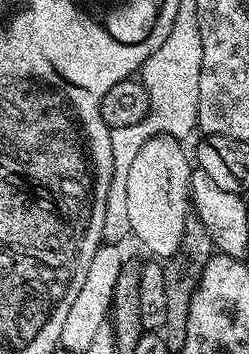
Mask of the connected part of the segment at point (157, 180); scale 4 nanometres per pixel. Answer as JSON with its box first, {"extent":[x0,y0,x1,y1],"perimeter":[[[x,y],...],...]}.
{"extent":[123,132,191,260],"perimeter":[[[161,132],[149,138],[139,150],[139,156],[129,159],[127,192],[123,199],[125,215],[129,221],[132,237],[138,238],[152,257],[168,260],[181,249],[185,221],[191,212],[189,201],[189,175],[191,158],[185,155],[182,143]]]}

